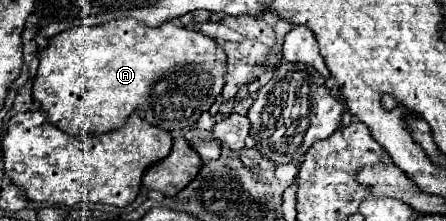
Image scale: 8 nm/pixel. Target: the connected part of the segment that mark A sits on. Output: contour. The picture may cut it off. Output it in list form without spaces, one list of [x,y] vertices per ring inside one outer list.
[[[111,20],[93,28],[71,28],[53,40],[39,56],[39,70],[33,82],[33,98],[49,114],[51,124],[65,132],[109,132],[121,126],[127,116],[139,112],[149,124],[167,132],[189,130],[199,116],[211,108],[223,90],[227,56],[225,50],[207,34],[179,28],[165,22],[157,28],[145,28],[137,20]]]

